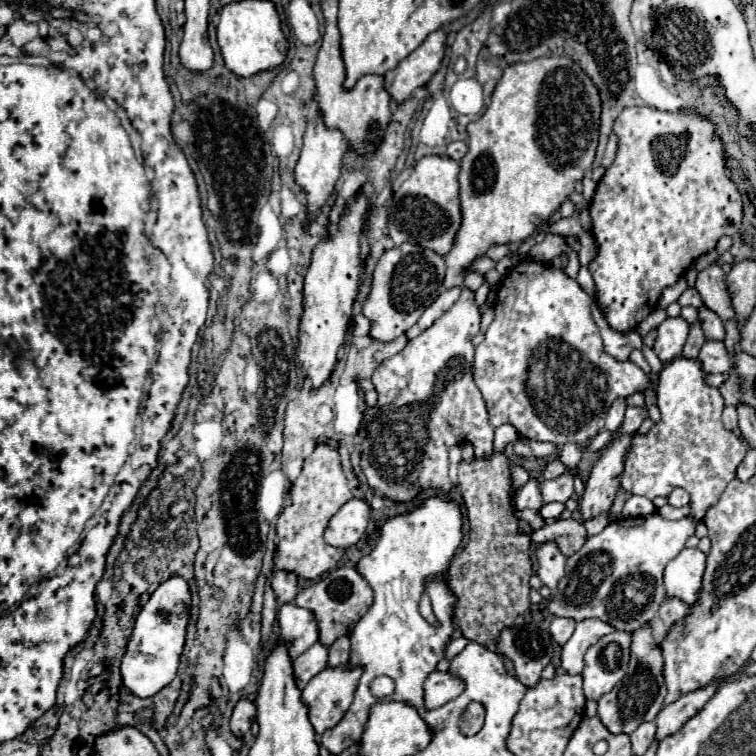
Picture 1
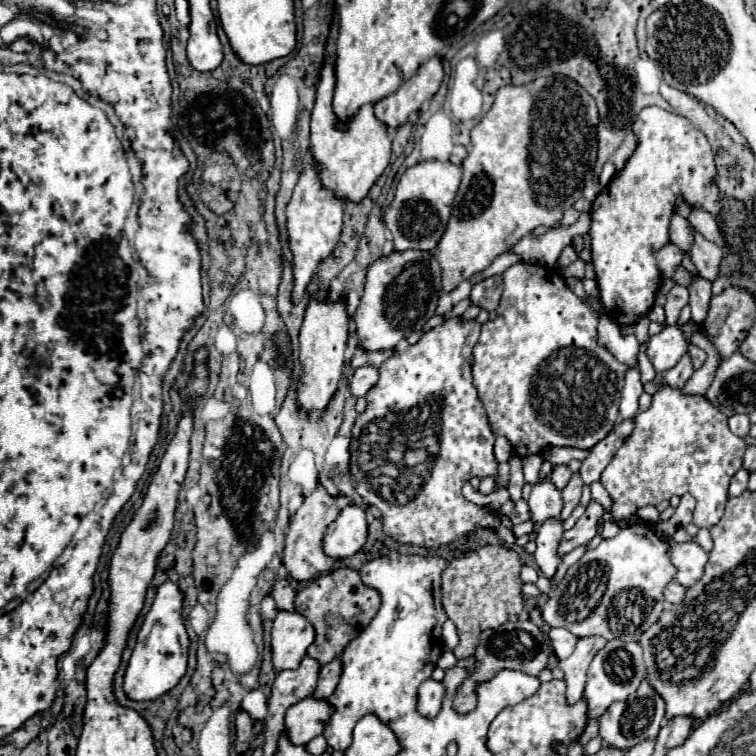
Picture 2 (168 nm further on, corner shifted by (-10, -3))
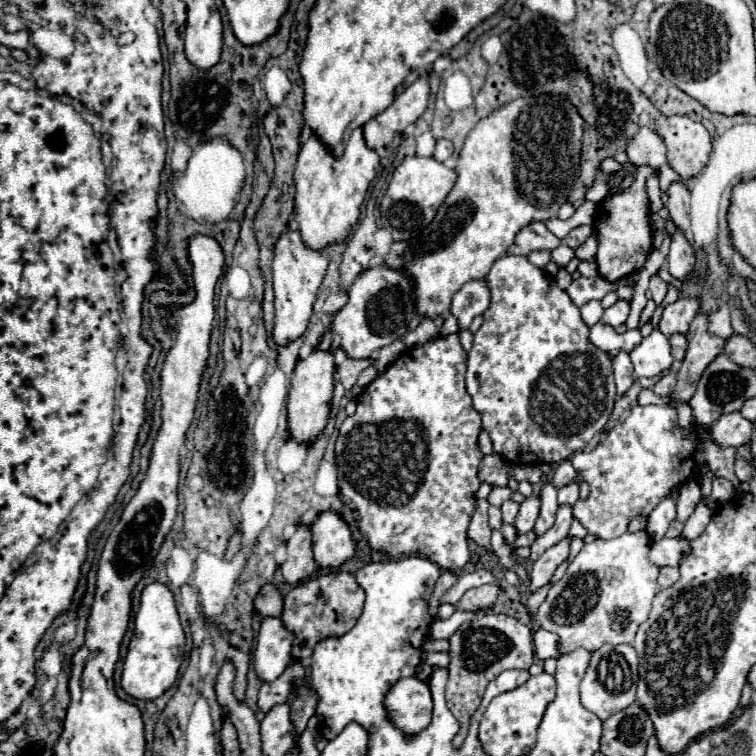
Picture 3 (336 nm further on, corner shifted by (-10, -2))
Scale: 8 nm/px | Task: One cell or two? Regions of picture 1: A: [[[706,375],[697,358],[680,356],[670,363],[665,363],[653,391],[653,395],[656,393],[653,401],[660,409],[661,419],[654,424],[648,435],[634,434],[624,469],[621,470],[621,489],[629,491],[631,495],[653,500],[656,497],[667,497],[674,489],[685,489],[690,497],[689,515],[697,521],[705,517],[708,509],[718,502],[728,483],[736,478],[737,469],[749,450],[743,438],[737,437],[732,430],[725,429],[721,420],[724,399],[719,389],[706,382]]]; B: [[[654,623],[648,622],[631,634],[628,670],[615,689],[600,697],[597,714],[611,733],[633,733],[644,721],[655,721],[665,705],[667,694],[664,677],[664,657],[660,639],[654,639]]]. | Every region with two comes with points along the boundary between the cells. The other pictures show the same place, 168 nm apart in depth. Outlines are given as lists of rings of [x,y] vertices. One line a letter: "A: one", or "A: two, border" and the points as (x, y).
A: one
B: one

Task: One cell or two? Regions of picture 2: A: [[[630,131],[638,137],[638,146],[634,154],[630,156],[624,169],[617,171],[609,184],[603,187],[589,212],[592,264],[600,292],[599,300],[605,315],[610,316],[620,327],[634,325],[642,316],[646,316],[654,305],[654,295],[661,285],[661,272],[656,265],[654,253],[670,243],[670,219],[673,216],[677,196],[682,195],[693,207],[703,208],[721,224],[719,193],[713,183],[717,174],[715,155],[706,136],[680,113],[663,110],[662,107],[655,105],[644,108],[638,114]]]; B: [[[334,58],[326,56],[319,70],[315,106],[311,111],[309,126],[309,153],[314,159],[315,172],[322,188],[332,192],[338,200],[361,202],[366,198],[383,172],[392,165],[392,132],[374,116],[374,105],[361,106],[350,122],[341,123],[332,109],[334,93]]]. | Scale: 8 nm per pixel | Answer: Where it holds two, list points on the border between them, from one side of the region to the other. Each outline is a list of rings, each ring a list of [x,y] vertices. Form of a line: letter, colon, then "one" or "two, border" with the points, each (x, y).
A: one
B: one

